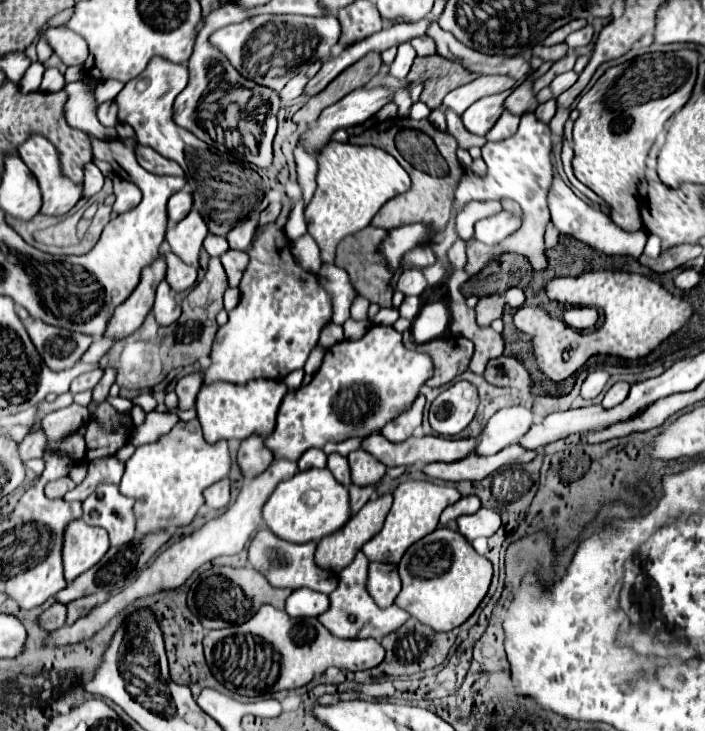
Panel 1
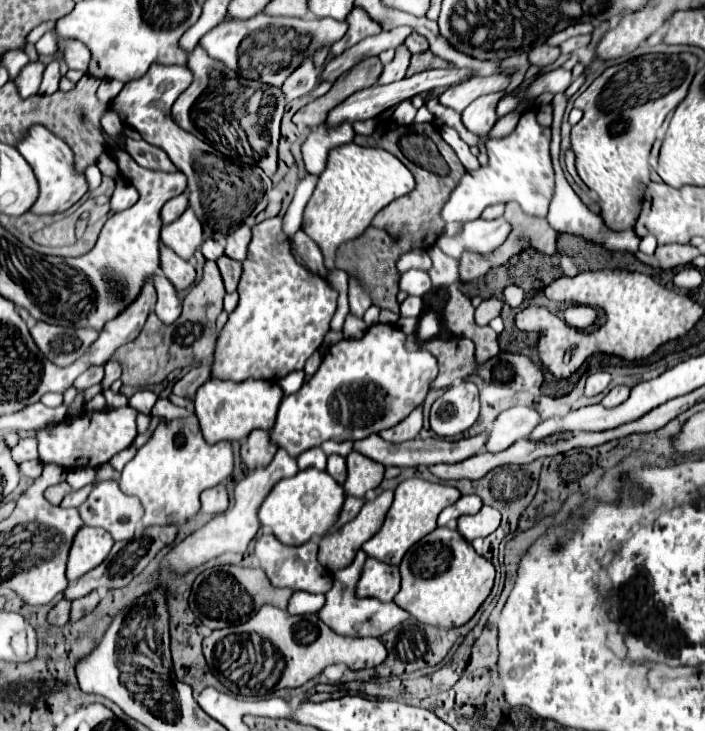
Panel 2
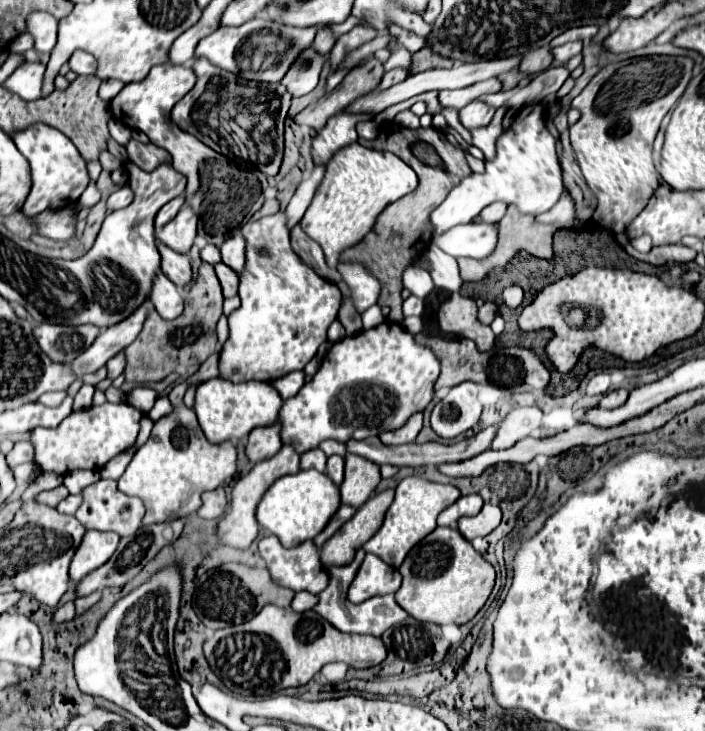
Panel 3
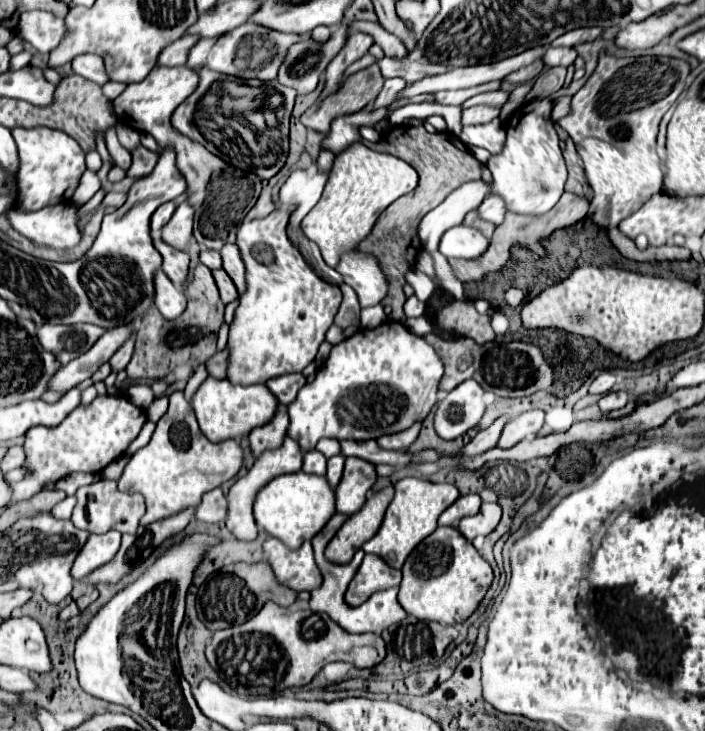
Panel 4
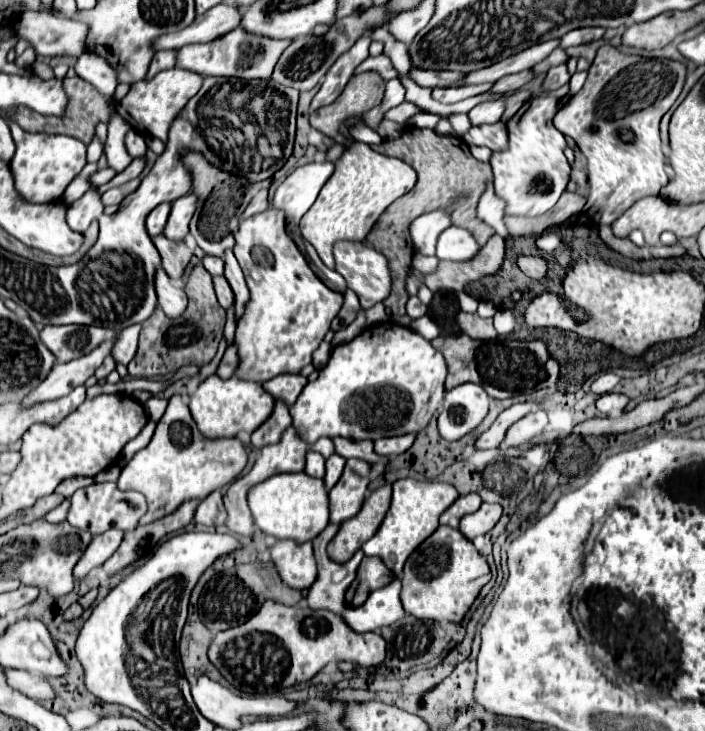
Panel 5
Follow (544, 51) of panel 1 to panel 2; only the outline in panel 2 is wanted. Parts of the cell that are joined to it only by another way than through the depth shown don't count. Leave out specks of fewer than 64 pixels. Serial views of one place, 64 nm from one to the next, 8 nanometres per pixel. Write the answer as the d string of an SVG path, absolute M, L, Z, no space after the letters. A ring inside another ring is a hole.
M544 44L544 46L538 46L528 52L528 62L538 68L550 68L558 60L558 56L560 56L558 48Z

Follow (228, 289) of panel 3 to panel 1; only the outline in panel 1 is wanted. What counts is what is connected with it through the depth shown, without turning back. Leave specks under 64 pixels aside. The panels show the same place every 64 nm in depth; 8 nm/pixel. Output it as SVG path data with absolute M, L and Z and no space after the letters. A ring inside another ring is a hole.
M228 250L222 254L220 258L224 270L226 270L226 276L228 276L228 286L230 288L236 288L240 278L242 278L242 272L244 268L248 266L248 254L246 252L236 252L236 250Z

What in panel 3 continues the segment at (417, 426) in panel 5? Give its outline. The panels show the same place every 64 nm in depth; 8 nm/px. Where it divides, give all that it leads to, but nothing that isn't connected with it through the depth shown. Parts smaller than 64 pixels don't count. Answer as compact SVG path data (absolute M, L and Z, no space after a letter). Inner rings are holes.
M386 320L372 330L364 330L356 336L346 336L330 348L314 378L306 382L294 398L282 404L282 442L292 444L296 452L304 454L312 448L318 448L318 444L328 438L338 442L346 442L352 438L364 440L370 436L380 436L388 430L398 430L400 426L404 426L404 422L408 422L412 414L424 412L424 408L432 402L434 382L438 374L440 362L432 354L432 350L418 344L414 336L396 322Z

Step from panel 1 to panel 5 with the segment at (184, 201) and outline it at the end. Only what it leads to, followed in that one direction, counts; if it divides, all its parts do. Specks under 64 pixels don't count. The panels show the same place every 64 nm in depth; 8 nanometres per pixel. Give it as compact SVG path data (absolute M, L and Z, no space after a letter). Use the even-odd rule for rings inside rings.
M160 204L160 206L156 206L148 214L148 218L146 218L146 230L148 230L148 234L152 238L162 234L162 230L166 226L166 220L168 220L168 214L170 214L170 204Z

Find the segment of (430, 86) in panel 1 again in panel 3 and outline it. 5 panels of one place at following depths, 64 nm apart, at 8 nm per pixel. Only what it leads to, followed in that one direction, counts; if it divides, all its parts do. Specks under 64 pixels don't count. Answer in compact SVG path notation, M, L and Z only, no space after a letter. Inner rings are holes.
M422 48L420 52L414 54L414 60L412 60L412 66L416 66L416 70L428 70L428 68L450 68L452 62L450 60L444 60L444 58L436 58L434 52L430 48Z

